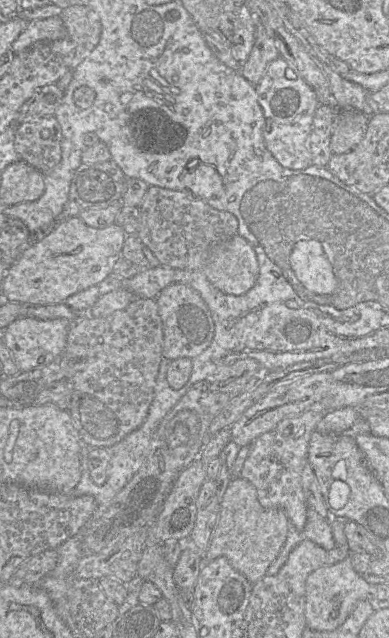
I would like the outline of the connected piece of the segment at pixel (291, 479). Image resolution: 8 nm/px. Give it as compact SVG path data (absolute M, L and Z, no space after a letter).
M313 405L300 414L282 420L274 429L260 435L250 445L250 453L241 470L241 477L255 487L261 505L282 509L298 531L303 530L309 510L303 491L302 472L308 463L310 438L325 412L321 405Z

